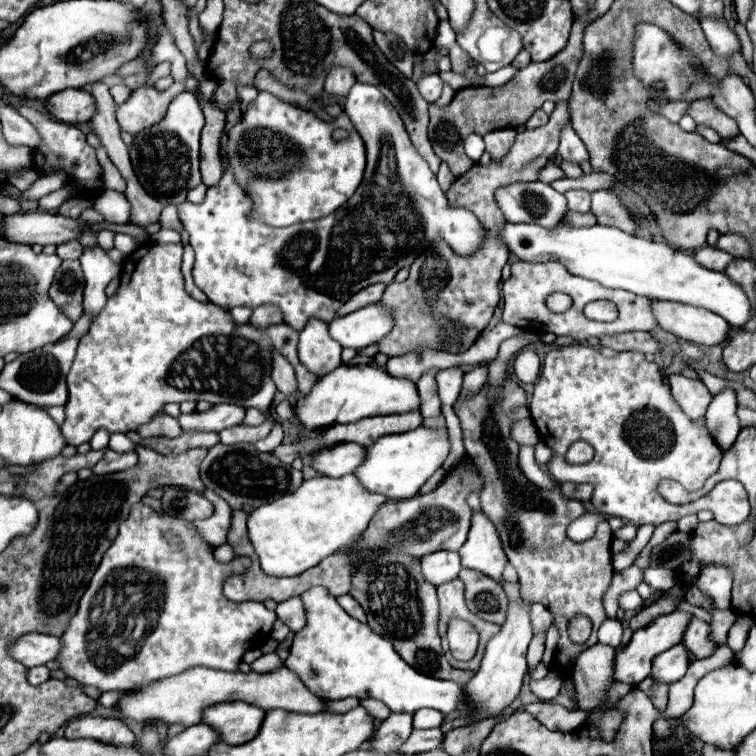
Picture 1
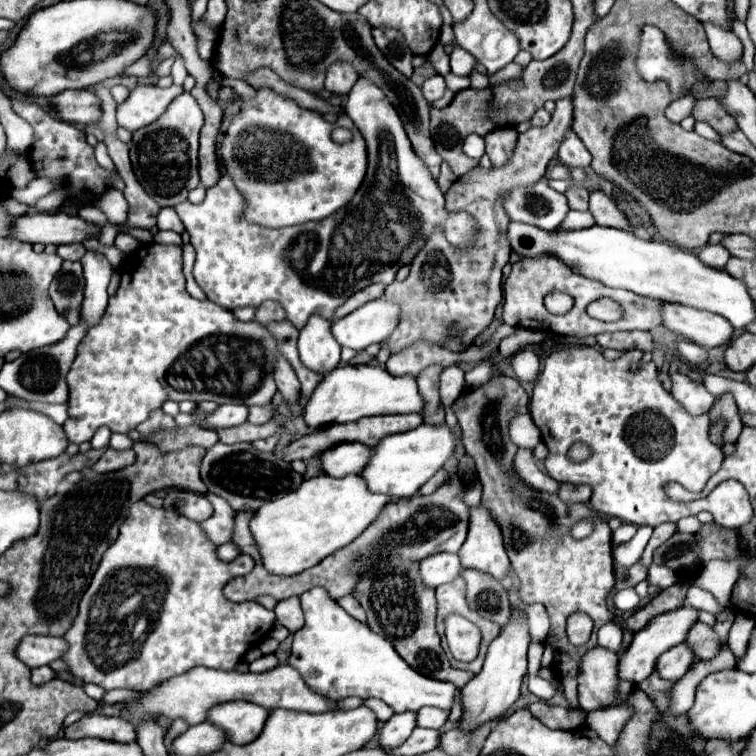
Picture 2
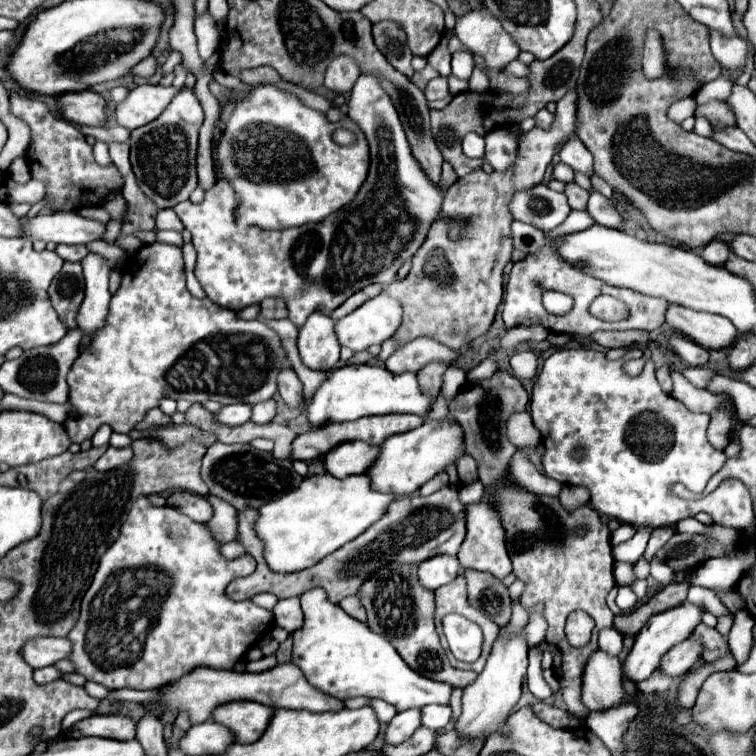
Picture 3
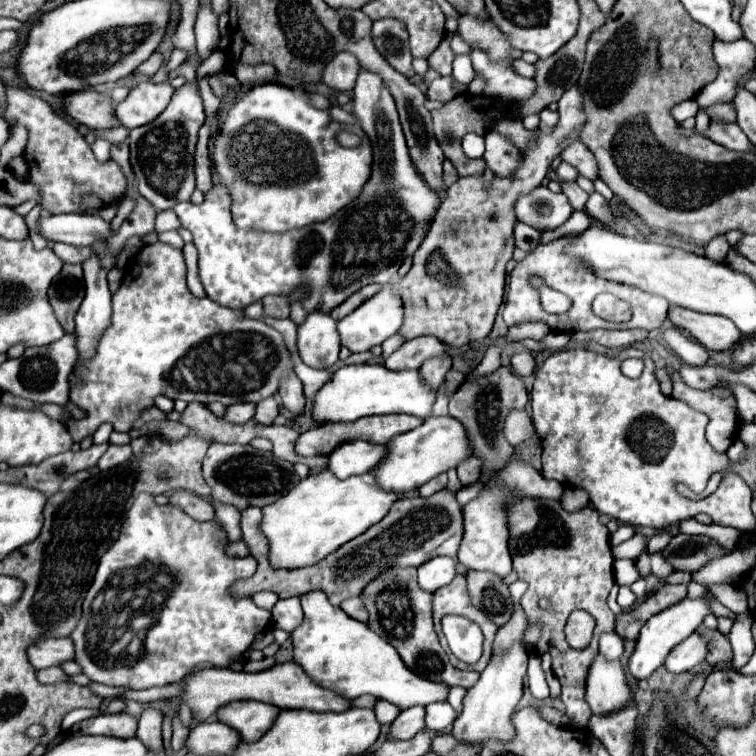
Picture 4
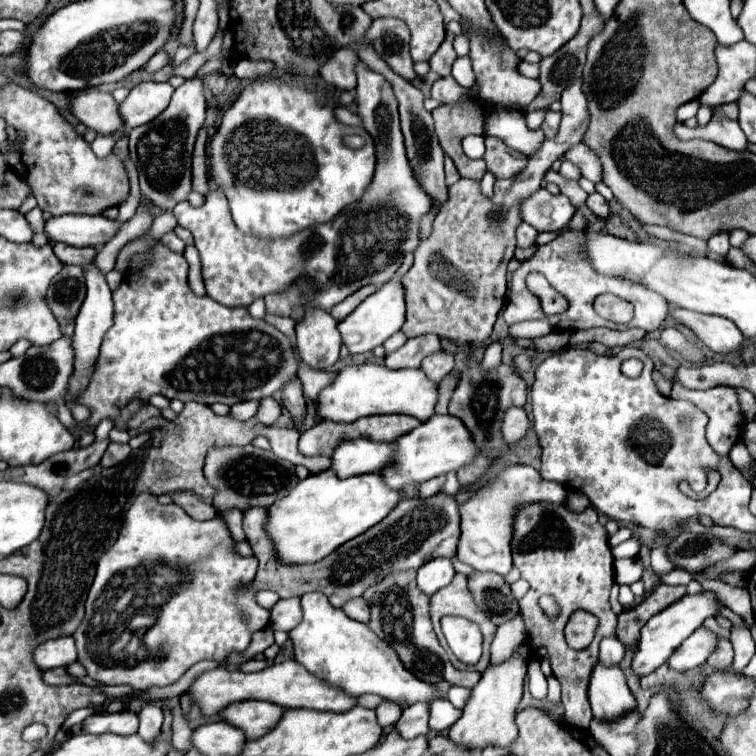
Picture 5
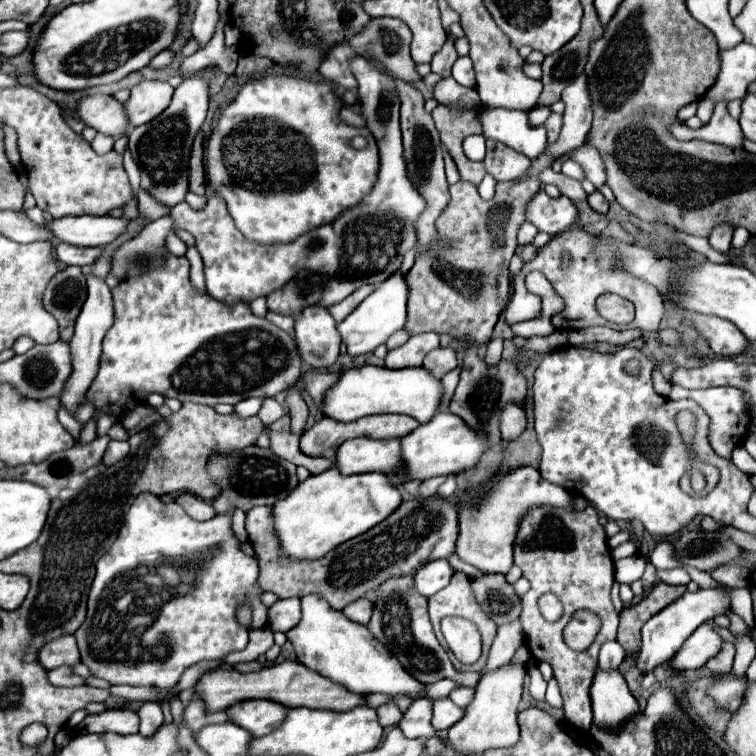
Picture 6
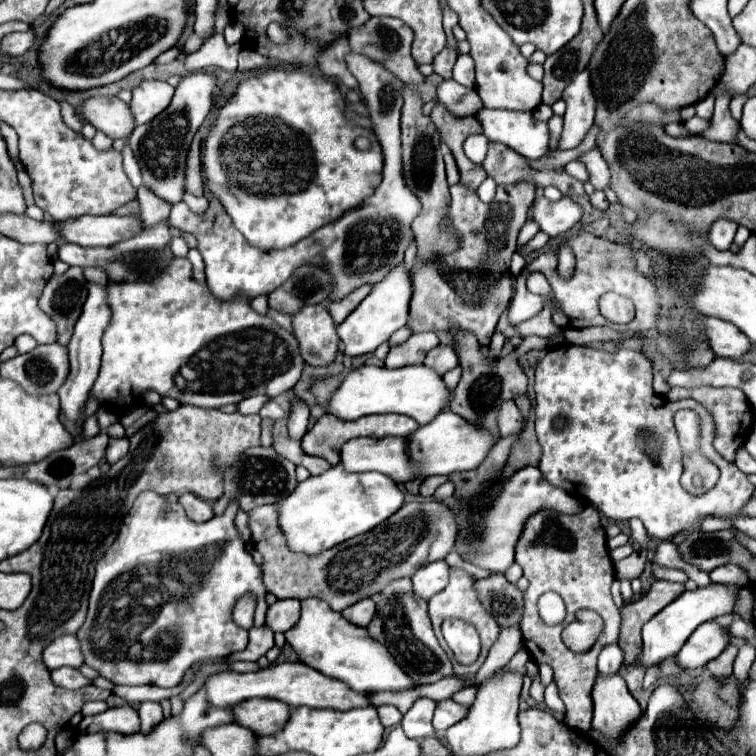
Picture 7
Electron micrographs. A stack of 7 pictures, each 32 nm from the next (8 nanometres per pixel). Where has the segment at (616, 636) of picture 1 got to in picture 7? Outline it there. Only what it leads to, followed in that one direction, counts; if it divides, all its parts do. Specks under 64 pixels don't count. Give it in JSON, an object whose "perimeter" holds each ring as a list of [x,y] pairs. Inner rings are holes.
{"perimeter":[[[608,644],[602,648],[598,656],[598,672],[600,674],[614,674],[624,662],[624,652],[618,644]]]}

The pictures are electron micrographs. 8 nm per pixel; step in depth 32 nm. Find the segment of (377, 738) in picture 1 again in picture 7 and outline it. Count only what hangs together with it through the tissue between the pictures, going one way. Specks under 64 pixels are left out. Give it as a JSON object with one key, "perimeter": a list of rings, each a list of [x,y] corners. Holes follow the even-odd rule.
{"perimeter":[[[420,698],[414,702],[414,706],[404,714],[400,726],[408,738],[428,738],[434,736],[432,728],[432,716],[434,716],[434,706],[436,702],[430,698]]]}

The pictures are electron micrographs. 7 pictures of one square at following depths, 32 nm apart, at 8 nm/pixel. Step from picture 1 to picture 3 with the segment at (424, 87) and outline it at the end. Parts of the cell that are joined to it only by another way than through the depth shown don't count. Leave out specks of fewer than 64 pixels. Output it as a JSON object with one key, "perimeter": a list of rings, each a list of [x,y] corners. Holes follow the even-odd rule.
{"perimeter":[[[442,76],[432,78],[432,80],[426,84],[426,88],[424,88],[424,96],[426,96],[428,102],[432,102],[432,100],[442,100],[442,98],[446,98],[446,94],[448,94],[448,82],[446,82],[446,78],[442,78]]]}

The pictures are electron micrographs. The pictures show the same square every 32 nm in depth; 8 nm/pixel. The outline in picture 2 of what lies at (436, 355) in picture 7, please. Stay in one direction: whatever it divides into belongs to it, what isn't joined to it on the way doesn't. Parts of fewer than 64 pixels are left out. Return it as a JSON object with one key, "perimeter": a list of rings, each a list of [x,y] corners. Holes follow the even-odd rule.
{"perimeter":[[[430,366],[418,376],[418,388],[424,398],[424,416],[436,414],[440,406],[440,396],[438,396],[438,374],[442,372],[440,366]]]}

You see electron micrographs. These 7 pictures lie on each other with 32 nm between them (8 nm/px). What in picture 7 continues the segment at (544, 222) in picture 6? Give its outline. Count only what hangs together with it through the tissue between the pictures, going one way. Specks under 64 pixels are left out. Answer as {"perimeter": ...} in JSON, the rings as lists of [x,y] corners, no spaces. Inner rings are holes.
{"perimeter":[[[540,196],[534,200],[534,204],[528,210],[528,220],[536,222],[540,230],[546,232],[550,238],[568,232],[580,222],[580,218],[582,218],[582,208],[568,196],[560,198],[558,202]]]}

